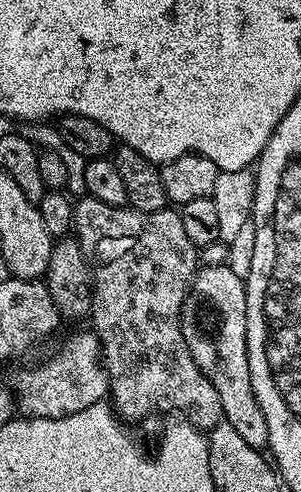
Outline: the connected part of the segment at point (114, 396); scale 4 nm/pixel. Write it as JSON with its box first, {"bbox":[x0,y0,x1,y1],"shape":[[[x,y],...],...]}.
{"bbox":[72,197,223,429],"shape":[[[82,197],[74,203],[72,231],[78,243],[82,246],[86,258],[90,260],[94,292],[92,293],[92,305],[90,306],[88,319],[89,322],[94,322],[92,330],[102,347],[102,363],[106,366],[106,372],[110,378],[108,399],[115,412],[123,420],[131,421],[130,419],[146,419],[153,411],[179,411],[182,414],[179,416],[192,426],[199,429],[211,429],[223,420],[222,410],[220,409],[220,396],[217,395],[216,389],[212,389],[212,381],[208,381],[204,377],[204,373],[200,373],[196,361],[192,361],[192,353],[188,353],[188,345],[184,341],[184,333],[182,332],[182,303],[186,300],[186,294],[190,292],[191,283],[194,282],[194,272],[200,263],[200,260],[198,260],[200,251],[192,241],[188,241],[188,233],[184,233],[184,221],[181,214],[177,210],[173,210],[167,209],[156,213],[144,213],[143,211],[134,210],[129,205],[113,207],[112,205],[104,205],[104,201]]]}

